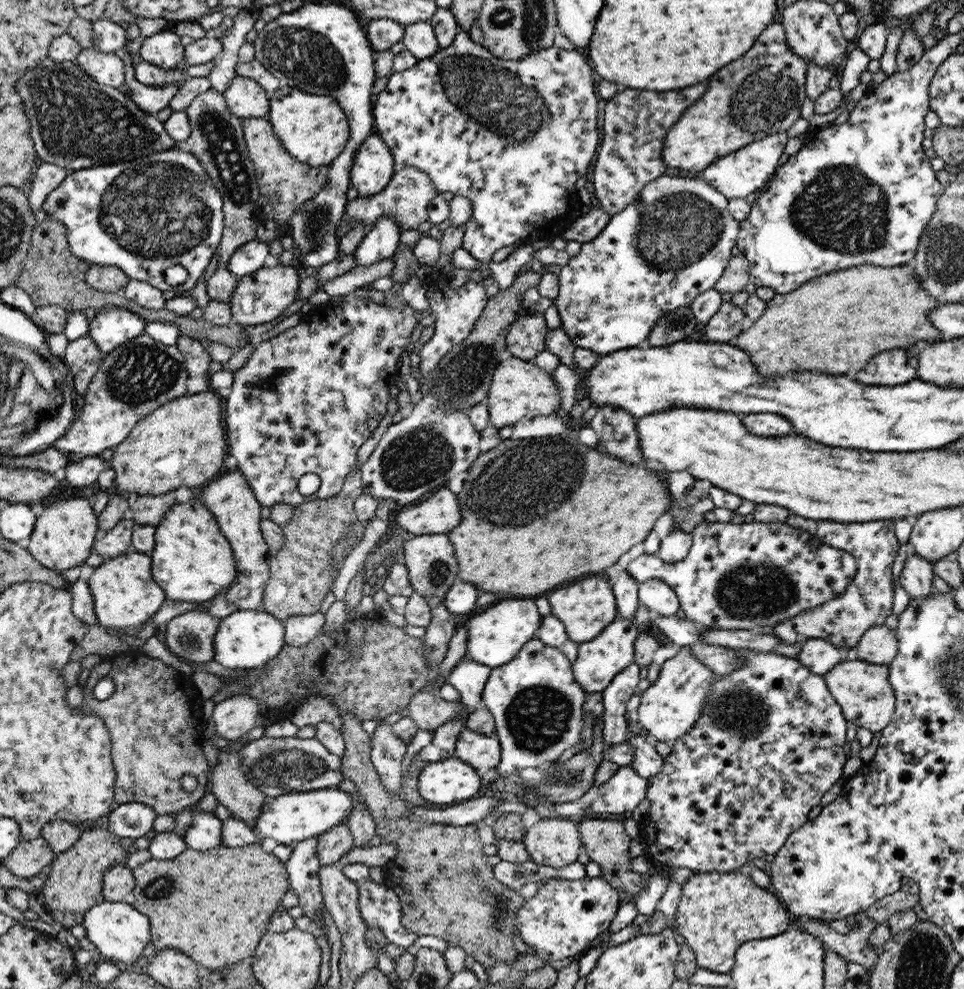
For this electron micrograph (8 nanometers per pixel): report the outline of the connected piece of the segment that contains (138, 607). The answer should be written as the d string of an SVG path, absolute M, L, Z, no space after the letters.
M133 549L94 568L88 586L93 596L97 624L114 631L142 625L154 617L154 612L166 600L162 588L152 580L150 554Z

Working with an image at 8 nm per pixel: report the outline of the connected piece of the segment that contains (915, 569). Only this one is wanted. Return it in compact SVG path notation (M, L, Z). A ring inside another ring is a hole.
M908 549L908 556L904 561L899 583L910 595L910 600L916 597L926 597L934 591L932 579L935 574L932 570L933 563L916 555L912 549Z

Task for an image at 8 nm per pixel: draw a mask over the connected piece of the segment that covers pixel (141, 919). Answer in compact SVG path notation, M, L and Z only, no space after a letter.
M108 901L93 906L88 914L85 915L84 923L82 924L85 930L85 936L95 945L98 952L98 958L107 959L111 962L137 962L138 956L142 954L146 942L150 940L150 924L145 913L138 911L130 901Z

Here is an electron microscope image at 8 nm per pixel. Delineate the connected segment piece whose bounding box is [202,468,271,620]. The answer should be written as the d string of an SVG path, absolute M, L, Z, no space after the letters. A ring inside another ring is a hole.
M238 468L228 470L212 484L202 490L204 504L208 504L210 512L216 517L220 524L222 533L229 539L234 550L234 560L237 561L238 576L230 587L209 600L206 612L222 620L233 611L244 611L258 609L264 603L266 583L269 582L269 560L271 558L269 544L266 543L264 533L261 531L262 512L261 503L256 497L252 486Z

